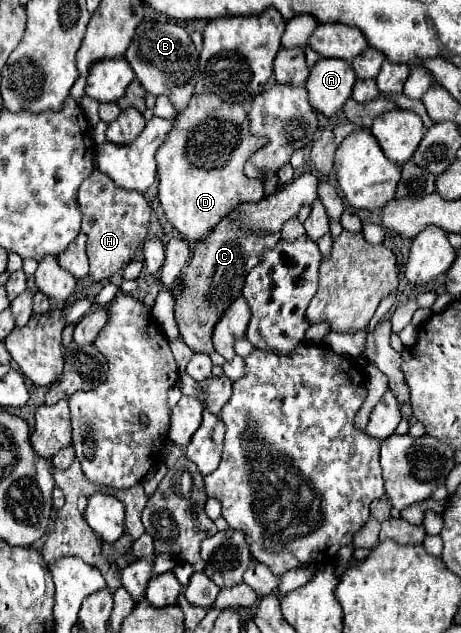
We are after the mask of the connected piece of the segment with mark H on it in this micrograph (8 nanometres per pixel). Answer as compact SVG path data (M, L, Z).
M95 169L79 187L79 205L83 211L81 231L87 235L87 255L93 281L109 279L115 271L123 269L127 261L133 259L137 249L143 245L149 229L151 207L145 201L143 193L117 189L105 173Z

